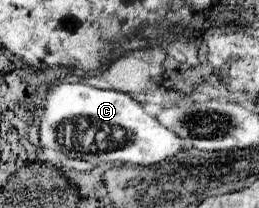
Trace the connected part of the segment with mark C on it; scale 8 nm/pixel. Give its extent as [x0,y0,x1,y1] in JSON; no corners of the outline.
[39,83,181,165]

